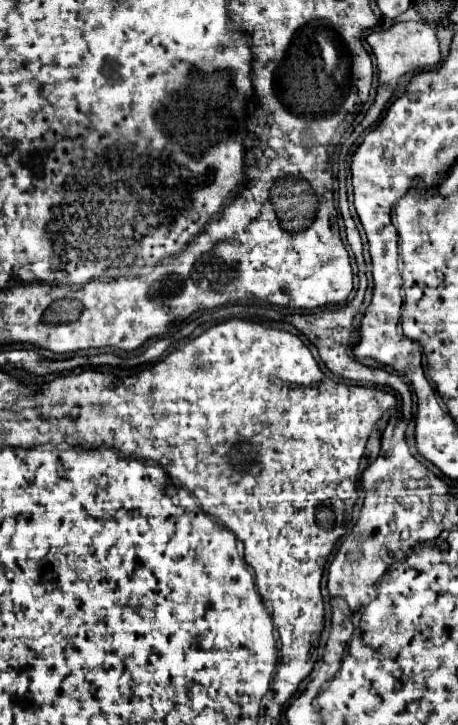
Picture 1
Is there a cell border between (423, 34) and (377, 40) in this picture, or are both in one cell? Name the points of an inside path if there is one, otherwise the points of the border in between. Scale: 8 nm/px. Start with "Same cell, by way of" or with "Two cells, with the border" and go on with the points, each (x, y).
Same cell, by way of (424, 36)

